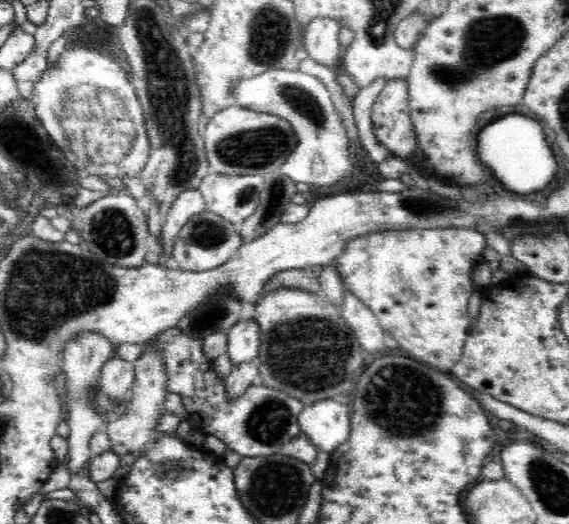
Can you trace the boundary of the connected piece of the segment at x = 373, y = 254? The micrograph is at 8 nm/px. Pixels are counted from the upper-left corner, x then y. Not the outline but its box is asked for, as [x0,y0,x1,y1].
[332,227,487,370]

